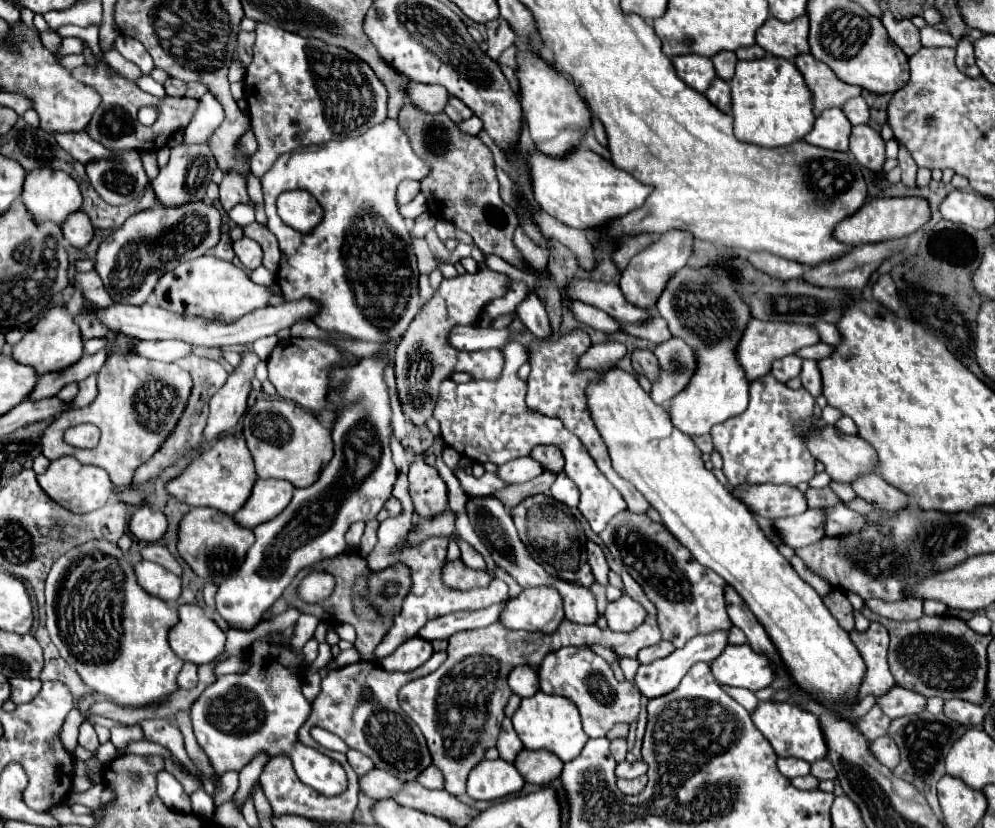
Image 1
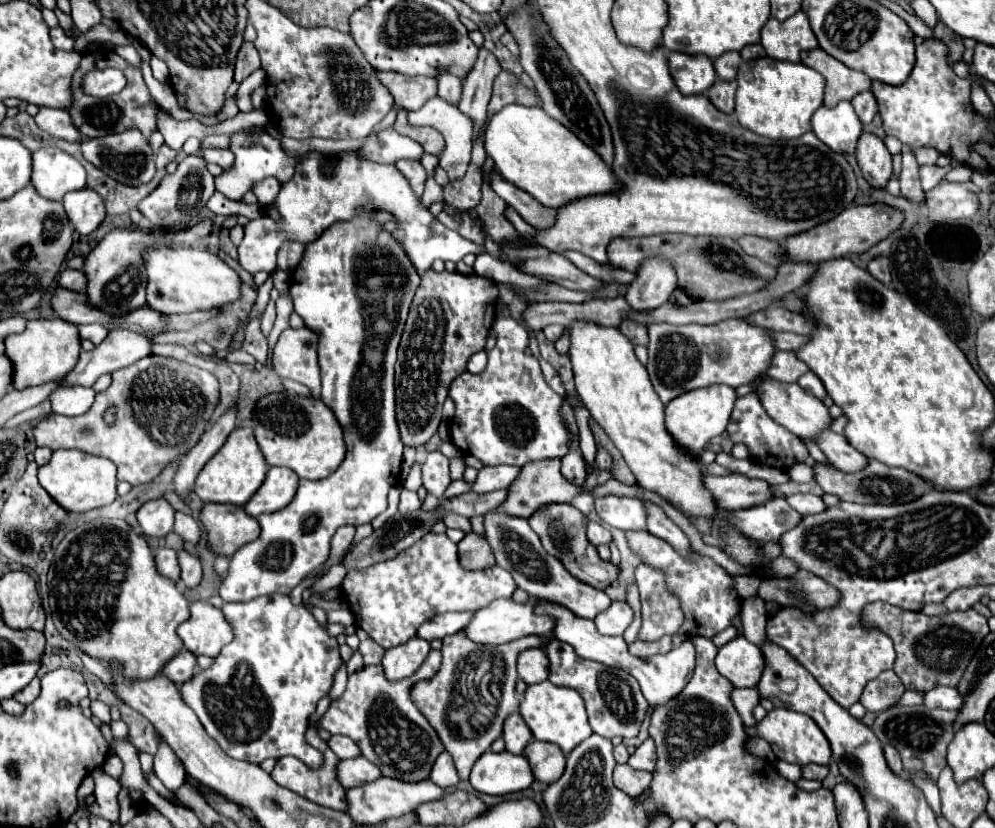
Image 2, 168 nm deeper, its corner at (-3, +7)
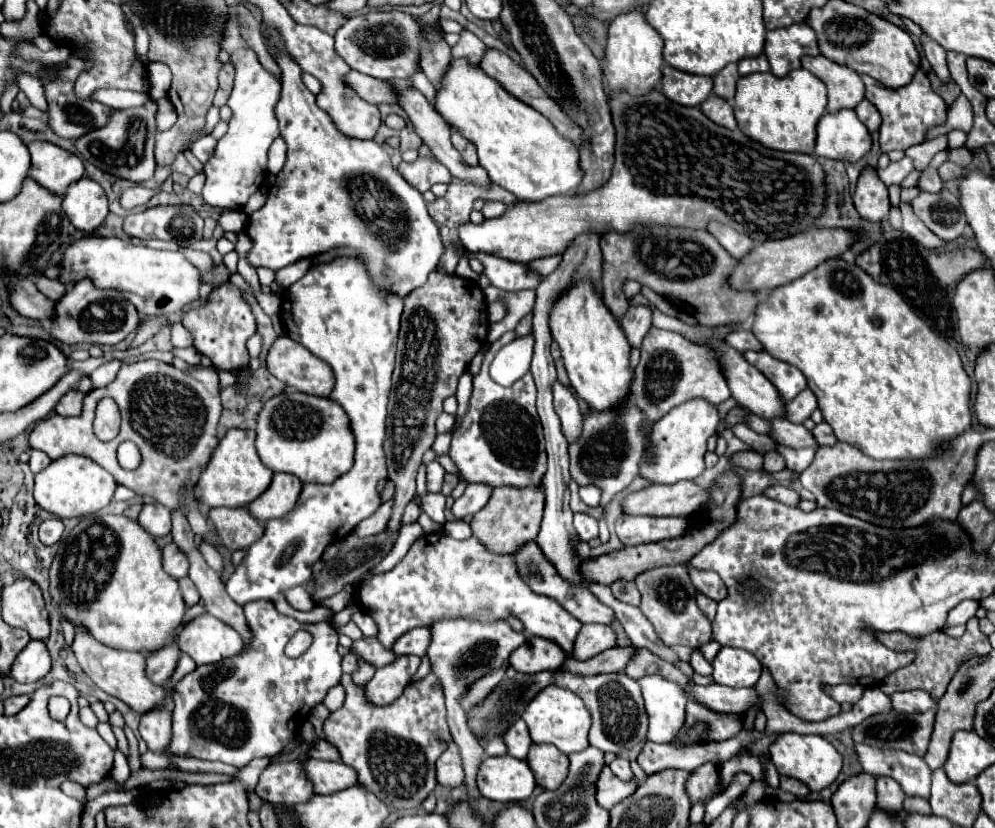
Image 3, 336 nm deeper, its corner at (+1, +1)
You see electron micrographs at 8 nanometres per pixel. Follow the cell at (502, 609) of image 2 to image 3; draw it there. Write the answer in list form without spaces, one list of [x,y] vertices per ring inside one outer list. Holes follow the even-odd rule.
[[[444,619],[444,621],[436,621],[434,625],[430,625],[430,629],[432,629],[432,641],[426,649],[426,657],[432,663],[432,673],[438,677],[444,699],[446,699],[446,721],[448,721],[452,739],[460,747],[460,755],[462,755],[464,771],[466,771],[466,779],[464,779],[466,795],[468,795],[468,801],[472,803],[482,797],[478,783],[476,783],[476,775],[484,757],[484,749],[476,741],[476,737],[470,733],[466,725],[466,713],[460,701],[464,693],[470,689],[470,685],[474,685],[480,677],[492,673],[492,669],[500,669],[500,665],[508,661],[510,653],[526,641],[526,635],[512,631],[508,621],[498,621],[498,623],[488,625],[488,623],[468,621],[468,619]]]

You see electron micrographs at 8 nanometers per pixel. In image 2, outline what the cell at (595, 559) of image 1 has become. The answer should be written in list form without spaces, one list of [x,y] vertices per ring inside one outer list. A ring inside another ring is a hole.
[[[588,523],[588,541],[598,547],[598,545],[610,545],[612,535],[608,531],[608,527],[600,525],[600,523]]]

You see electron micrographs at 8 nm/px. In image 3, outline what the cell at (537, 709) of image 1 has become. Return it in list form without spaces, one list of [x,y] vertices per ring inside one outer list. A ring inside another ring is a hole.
[[[558,685],[546,687],[540,693],[540,697],[534,697],[530,701],[522,719],[526,721],[534,743],[552,743],[566,755],[588,747],[588,731],[592,725],[590,711],[586,709],[584,701],[576,693],[572,693],[570,689],[564,689]]]

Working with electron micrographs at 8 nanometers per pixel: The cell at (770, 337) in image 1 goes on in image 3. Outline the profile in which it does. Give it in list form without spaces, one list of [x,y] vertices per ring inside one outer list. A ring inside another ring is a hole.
[[[652,327],[642,341],[640,353],[642,357],[634,369],[628,397],[606,411],[590,409],[582,419],[582,435],[568,445],[570,477],[580,487],[596,485],[602,491],[602,507],[606,507],[612,497],[624,491],[638,475],[648,427],[652,427],[670,409],[690,399],[700,397],[712,405],[720,405],[730,397],[730,389],[716,355],[708,347],[684,339],[680,333]]]

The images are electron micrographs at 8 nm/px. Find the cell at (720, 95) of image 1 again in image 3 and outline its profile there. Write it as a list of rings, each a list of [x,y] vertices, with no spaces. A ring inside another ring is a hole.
[[[710,95],[710,97],[700,105],[700,109],[702,109],[702,113],[704,113],[710,121],[714,121],[716,125],[726,127],[726,129],[736,129],[736,119],[734,119],[734,115],[732,115],[732,105],[730,105],[726,99],[722,99],[722,97],[718,97],[718,95]]]

